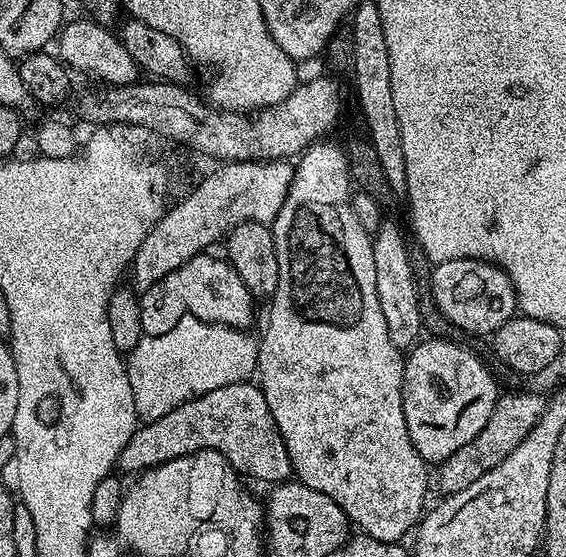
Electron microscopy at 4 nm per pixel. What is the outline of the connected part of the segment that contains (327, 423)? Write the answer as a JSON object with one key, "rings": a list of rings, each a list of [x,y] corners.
{"rings":[[[324,139],[310,145],[298,158],[295,165],[295,178],[285,195],[285,203],[281,203],[278,215],[273,222],[275,246],[277,247],[277,267],[279,268],[279,286],[274,297],[270,298],[271,314],[267,317],[267,326],[263,329],[263,337],[258,338],[259,363],[258,372],[263,372],[261,388],[265,395],[265,403],[269,403],[269,411],[273,411],[273,419],[281,431],[281,439],[285,439],[285,447],[289,451],[291,468],[294,476],[304,485],[313,487],[313,491],[321,491],[333,499],[347,516],[347,520],[360,534],[378,541],[404,540],[407,532],[418,526],[427,501],[427,469],[428,462],[413,447],[413,439],[409,439],[409,427],[405,427],[405,407],[403,406],[403,362],[404,354],[389,339],[389,327],[385,327],[385,315],[381,315],[381,303],[377,303],[377,267],[373,267],[373,237],[355,218],[352,209],[353,182],[351,168],[347,162],[344,146],[330,145]]]}

